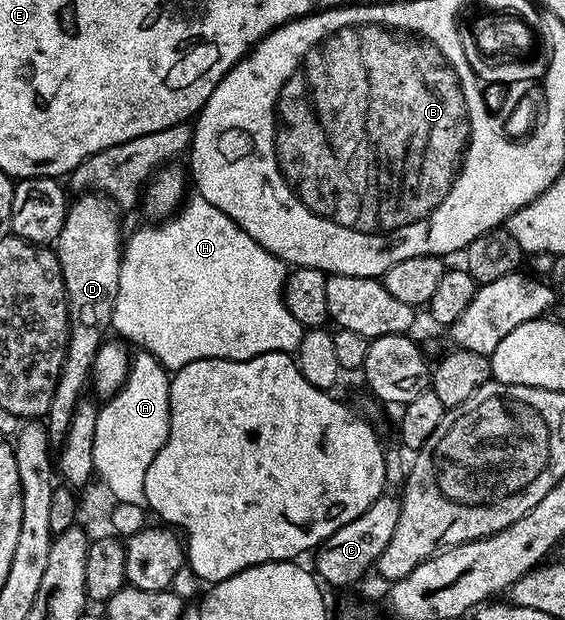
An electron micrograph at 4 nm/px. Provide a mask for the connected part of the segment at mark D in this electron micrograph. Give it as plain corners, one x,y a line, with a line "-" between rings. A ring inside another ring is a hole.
82,192
75,198
78,199
75,202
73,199
67,205
64,228
60,228
56,243
68,300
68,348
64,356
64,368
60,368
60,380
56,380
56,392
52,392
52,404
48,404
44,419
45,428
54,444
64,440
68,424
72,424
72,412
76,412
76,404
84,396
91,381
97,350
111,333
124,249
124,234
118,231
120,214
110,199
93,192

